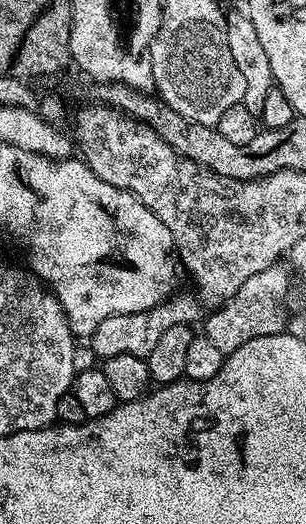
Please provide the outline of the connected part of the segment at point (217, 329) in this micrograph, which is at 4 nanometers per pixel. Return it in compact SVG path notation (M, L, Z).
M274 265L260 273L255 273L220 307L214 308L204 320L203 335L221 351L223 356L229 355L240 345L255 337L282 334L288 327L287 313L283 305L289 287L290 270L282 265Z

